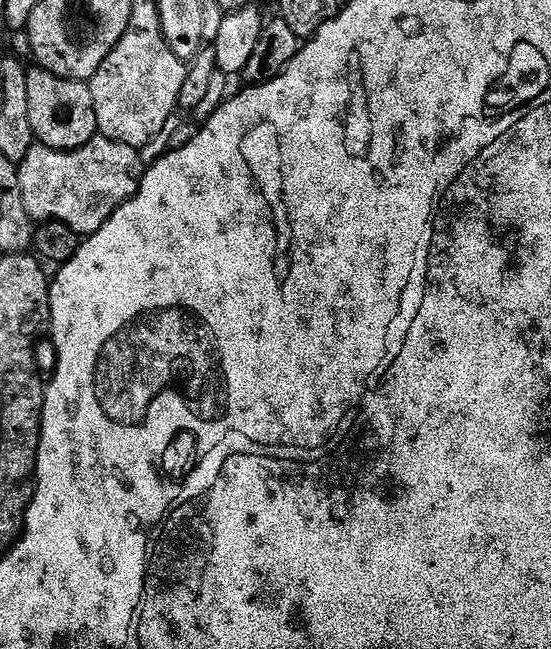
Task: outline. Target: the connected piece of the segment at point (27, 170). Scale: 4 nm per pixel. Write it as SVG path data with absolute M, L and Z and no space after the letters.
M101 135L73 152L59 152L36 142L18 171L22 202L33 221L57 220L87 238L136 192L142 175L142 156L137 149Z

